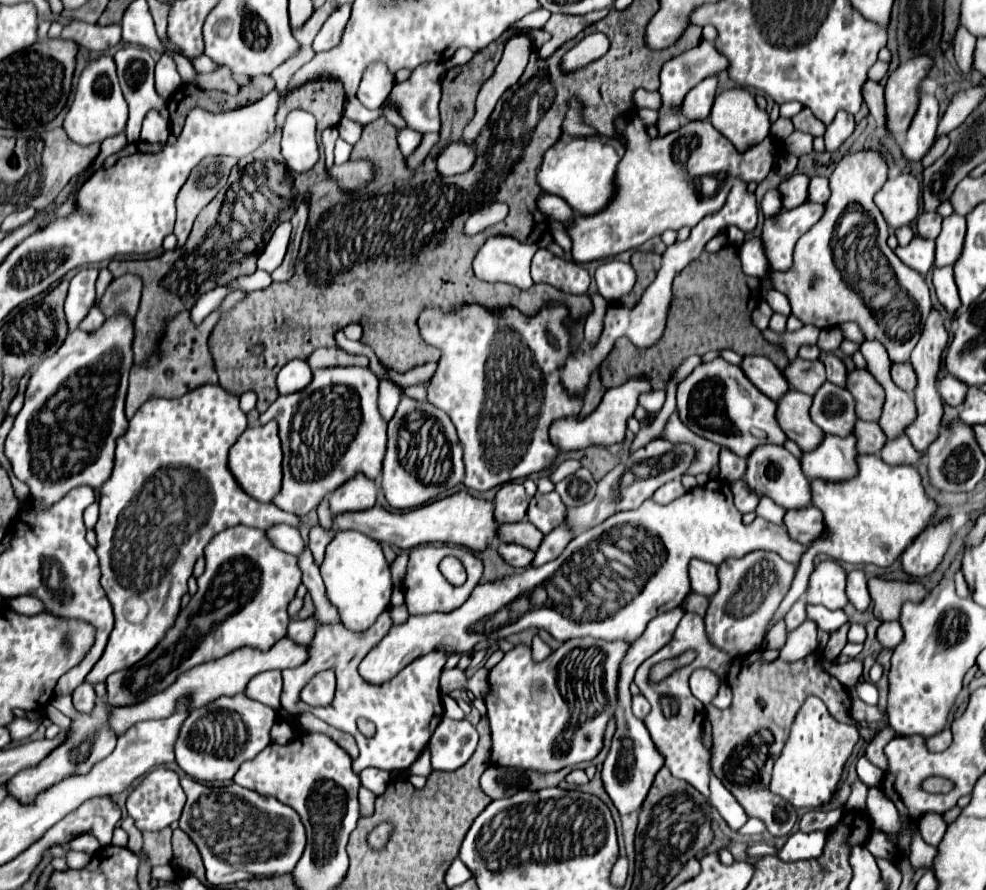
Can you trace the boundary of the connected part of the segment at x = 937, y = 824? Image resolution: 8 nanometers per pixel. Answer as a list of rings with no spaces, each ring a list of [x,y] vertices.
[[[928,813],[928,815],[922,819],[920,825],[922,825],[922,827],[920,827],[920,835],[922,835],[922,839],[924,839],[928,845],[938,847],[942,835],[946,833],[946,823],[944,823],[942,815]]]

